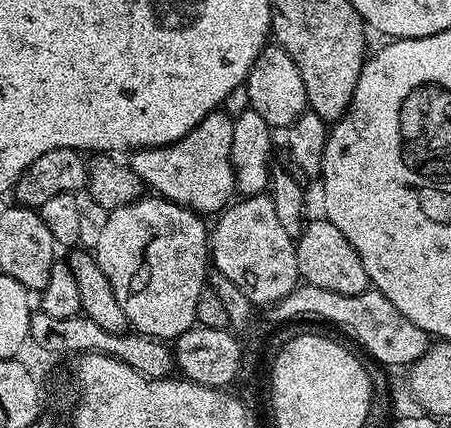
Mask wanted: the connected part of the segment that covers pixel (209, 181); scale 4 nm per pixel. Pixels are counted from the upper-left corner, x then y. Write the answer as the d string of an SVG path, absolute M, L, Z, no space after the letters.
M225 111L209 113L188 135L170 145L157 145L151 149L136 149L129 154L128 164L140 175L143 186L157 196L177 205L193 209L199 215L221 214L231 204L236 190L232 159L232 129L234 118Z

